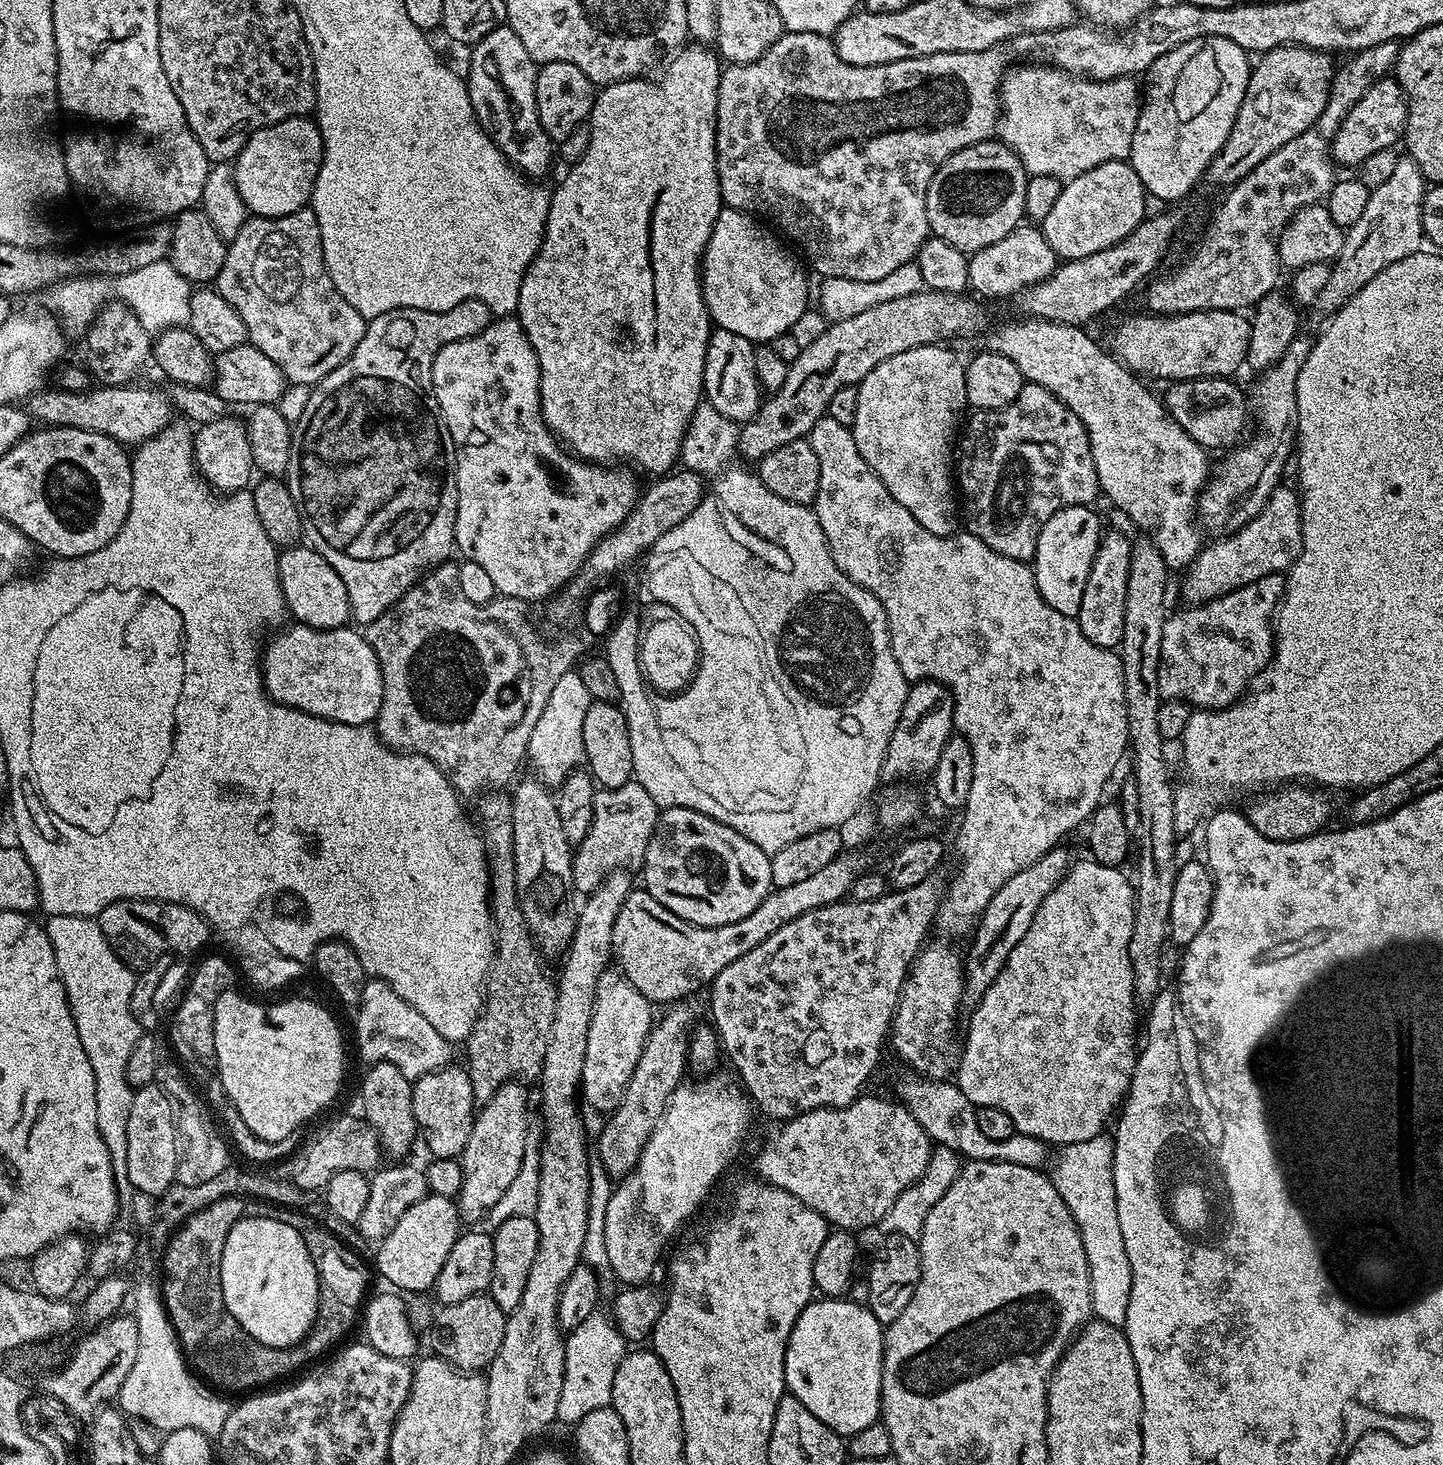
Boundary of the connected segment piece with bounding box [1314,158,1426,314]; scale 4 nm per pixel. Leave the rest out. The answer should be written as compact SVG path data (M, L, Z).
M1401 158L1390 179L1369 191L1364 213L1354 226L1347 228L1342 250L1331 261L1330 279L1322 294L1318 294L1315 311L1323 314L1337 312L1345 302L1354 298L1354 294L1358 294L1358 290L1362 290L1362 286L1366 286L1366 282L1370 282L1370 278L1374 278L1374 274L1382 274L1386 266L1394 266L1394 262L1402 262L1402 258L1410 258L1410 254L1421 251L1426 240L1422 226L1425 191L1424 175L1411 158Z

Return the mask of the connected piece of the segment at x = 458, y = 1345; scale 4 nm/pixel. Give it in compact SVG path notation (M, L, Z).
M487 1294L466 1298L462 1302L445 1304L439 1309L432 1324L432 1348L439 1359L445 1360L462 1372L479 1373L487 1369L502 1346L502 1334L506 1330L507 1315Z

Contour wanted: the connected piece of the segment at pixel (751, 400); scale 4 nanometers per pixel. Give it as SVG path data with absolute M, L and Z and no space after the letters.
M713 327L706 346L704 396L722 418L734 421L737 426L754 418L762 403L762 389L754 370L755 353L753 341L742 338L742 334L730 334L730 330Z

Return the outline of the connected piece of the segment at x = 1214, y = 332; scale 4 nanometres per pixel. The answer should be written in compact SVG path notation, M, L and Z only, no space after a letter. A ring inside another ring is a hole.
M1207 308L1201 312L1186 314L1143 314L1128 316L1112 328L1112 337L1106 340L1107 347L1120 363L1137 374L1149 372L1163 382L1197 380L1198 378L1235 377L1236 371L1248 359L1248 343L1252 325L1247 315L1239 311L1227 312L1224 308Z

